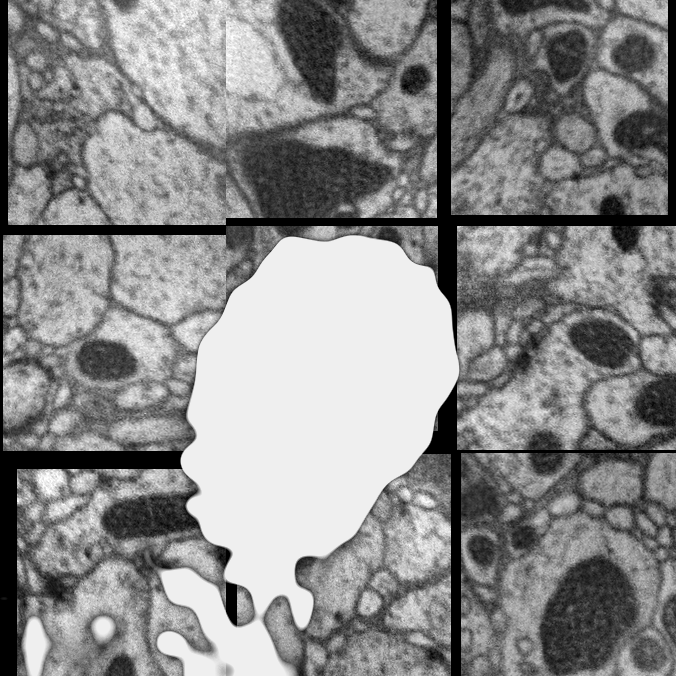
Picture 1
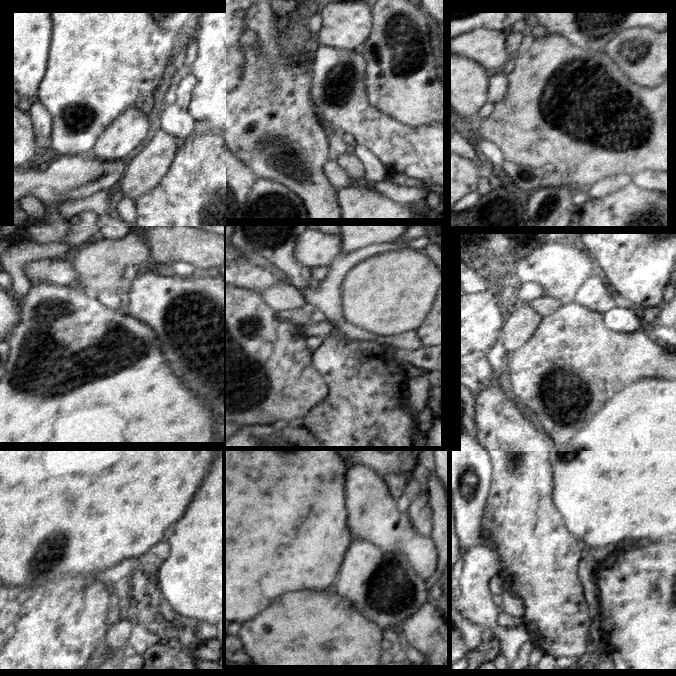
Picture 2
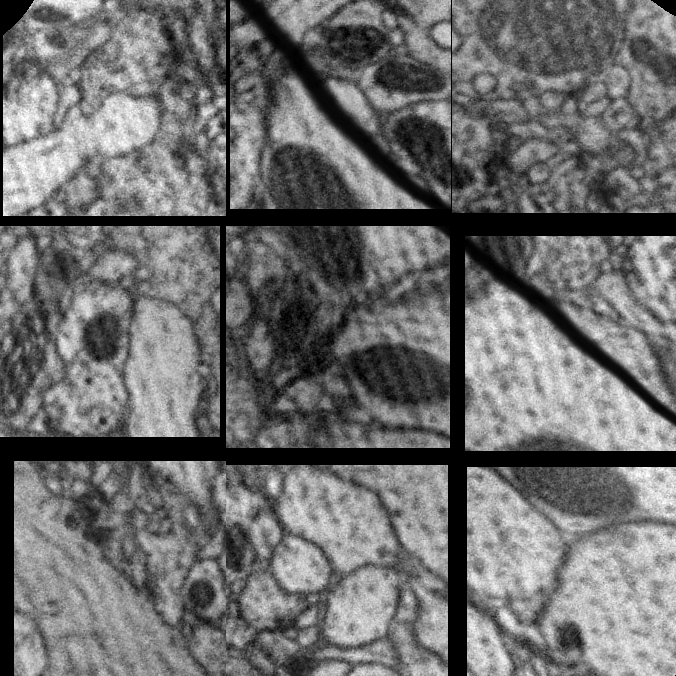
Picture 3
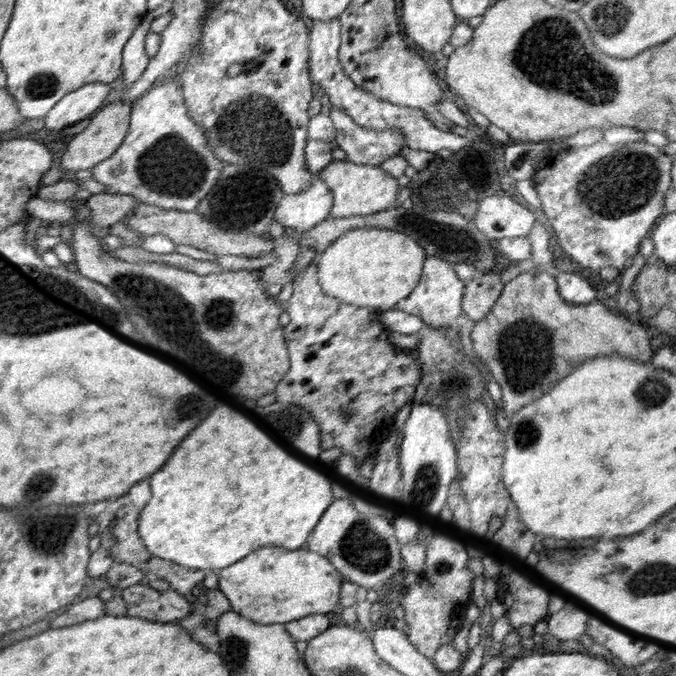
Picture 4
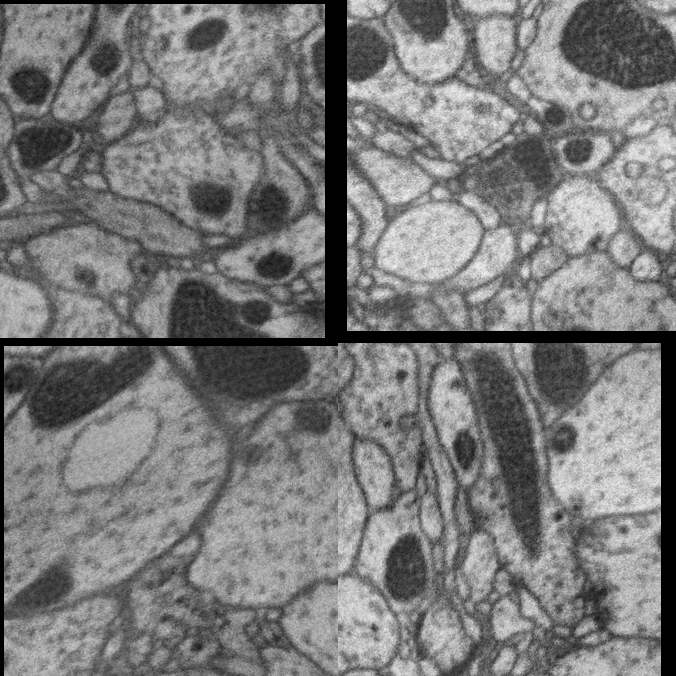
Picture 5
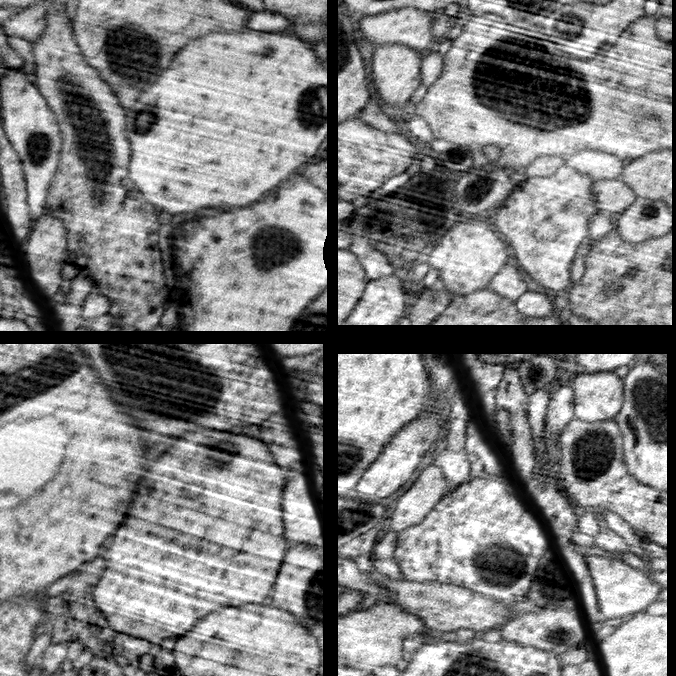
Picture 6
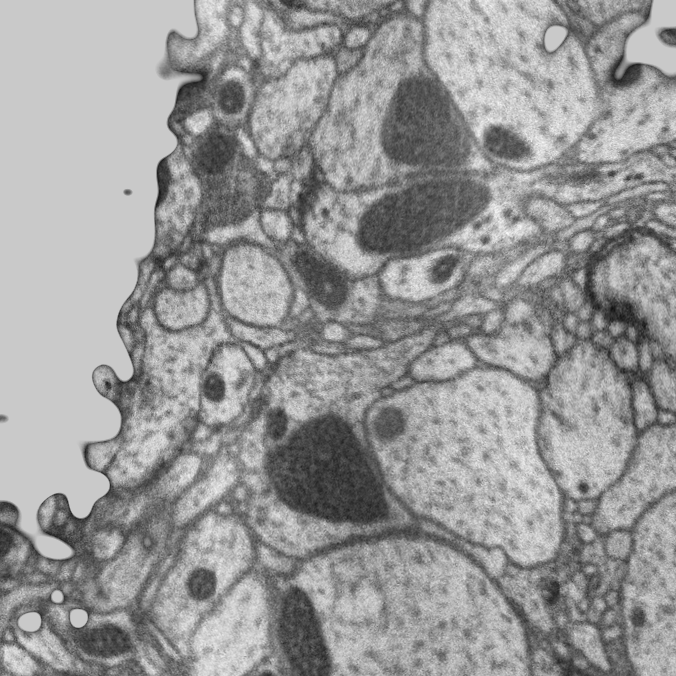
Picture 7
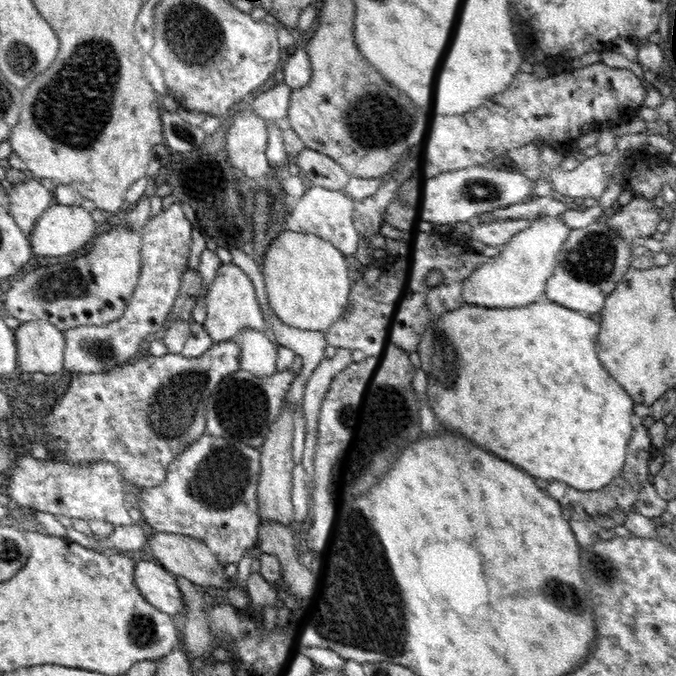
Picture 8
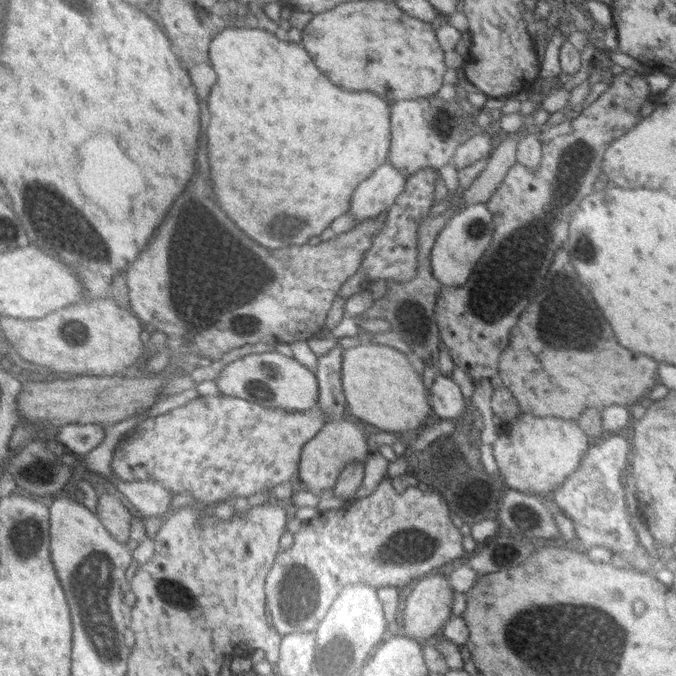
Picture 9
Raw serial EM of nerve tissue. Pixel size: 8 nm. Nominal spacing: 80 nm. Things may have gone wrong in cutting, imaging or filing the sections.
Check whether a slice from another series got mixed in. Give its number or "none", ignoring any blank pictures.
3

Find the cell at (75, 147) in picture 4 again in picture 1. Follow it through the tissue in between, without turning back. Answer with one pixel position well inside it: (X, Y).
(572, 133)

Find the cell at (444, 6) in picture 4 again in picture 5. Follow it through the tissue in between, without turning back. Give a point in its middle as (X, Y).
(495, 36)

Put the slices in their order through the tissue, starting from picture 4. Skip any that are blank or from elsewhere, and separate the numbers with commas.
4, 8, 2, 6, 5, 1, 9, 7

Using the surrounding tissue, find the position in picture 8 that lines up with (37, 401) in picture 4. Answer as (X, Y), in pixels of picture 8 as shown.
(466, 591)

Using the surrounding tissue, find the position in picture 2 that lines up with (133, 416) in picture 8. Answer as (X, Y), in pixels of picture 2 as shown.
(271, 110)

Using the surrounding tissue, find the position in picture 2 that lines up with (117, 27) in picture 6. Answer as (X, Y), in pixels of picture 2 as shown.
(551, 374)

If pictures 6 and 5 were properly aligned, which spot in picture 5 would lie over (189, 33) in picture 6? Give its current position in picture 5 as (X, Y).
(613, 348)

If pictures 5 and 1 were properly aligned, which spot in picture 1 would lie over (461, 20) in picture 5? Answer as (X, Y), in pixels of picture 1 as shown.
(647, 442)

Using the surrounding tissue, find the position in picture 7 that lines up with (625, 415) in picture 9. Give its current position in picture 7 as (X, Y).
(360, 31)

